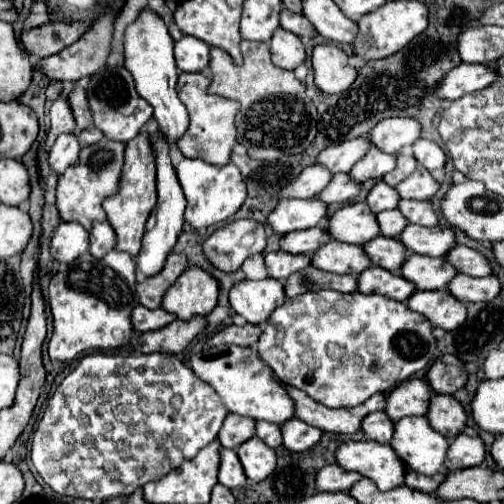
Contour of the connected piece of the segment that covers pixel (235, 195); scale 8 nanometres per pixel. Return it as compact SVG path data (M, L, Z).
M185 157L177 165L177 177L179 177L183 193L187 197L187 209L185 209L187 223L195 229L211 227L211 225L231 219L239 211L243 201L247 199L245 179L233 163L217 167L217 165L203 163L203 159L187 159Z

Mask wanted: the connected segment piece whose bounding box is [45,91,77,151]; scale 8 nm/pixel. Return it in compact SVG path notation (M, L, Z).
M61 95L57 97L57 101L51 105L51 129L49 129L49 135L45 139L45 149L49 151L57 139L59 133L75 133L77 127L75 127L75 117L71 115L71 103L67 103L67 95Z

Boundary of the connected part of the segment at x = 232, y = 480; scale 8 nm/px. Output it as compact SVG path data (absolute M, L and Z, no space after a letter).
M221 449L221 467L219 467L219 483L227 489L239 489L249 483L243 465L233 449Z

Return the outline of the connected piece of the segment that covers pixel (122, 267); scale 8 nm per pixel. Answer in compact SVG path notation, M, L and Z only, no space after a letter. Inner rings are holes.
M113 249L103 259L95 259L91 253L81 255L75 259L67 271L61 271L51 277L49 283L49 305L53 313L53 335L49 339L49 357L51 361L69 363L77 355L85 351L99 351L99 349L119 349L125 341L133 335L131 327L131 311L139 303L135 291L135 263L133 257Z

